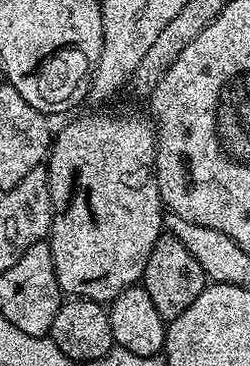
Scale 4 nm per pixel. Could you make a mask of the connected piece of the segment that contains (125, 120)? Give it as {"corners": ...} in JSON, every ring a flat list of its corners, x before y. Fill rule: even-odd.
{"corners":[[101,109,98,115,81,115,78,119,73,119,61,132,56,132,55,138,51,143,51,150,47,156,47,170,49,173,49,192,51,193,51,205,53,206,53,220,51,221,51,229,49,230,49,238,47,240,49,248,51,249,51,261,55,265,55,277,59,281,62,292,66,296,76,297,79,299,90,299,102,305,108,305,121,296,129,287,138,286,142,282,145,266,147,265,147,257,151,257,151,249,155,249,155,241,163,233,163,204,161,201,161,194,159,193,159,185,157,184,157,133,155,124,148,114,145,115,112,115,111,112,105,111,109,109]]}

